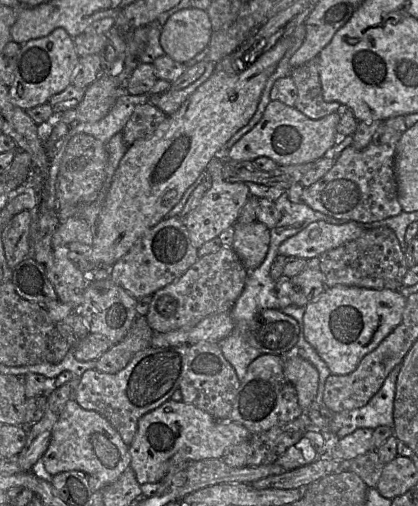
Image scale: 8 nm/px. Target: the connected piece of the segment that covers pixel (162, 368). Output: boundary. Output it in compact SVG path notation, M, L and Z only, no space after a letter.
M190 345L148 347L138 352L124 369L108 374L90 369L79 378L74 399L86 410L93 410L105 417L120 434L123 442L129 446L137 432L138 420L146 413L158 408L171 399L173 393L179 389L182 376L186 372L186 358Z

